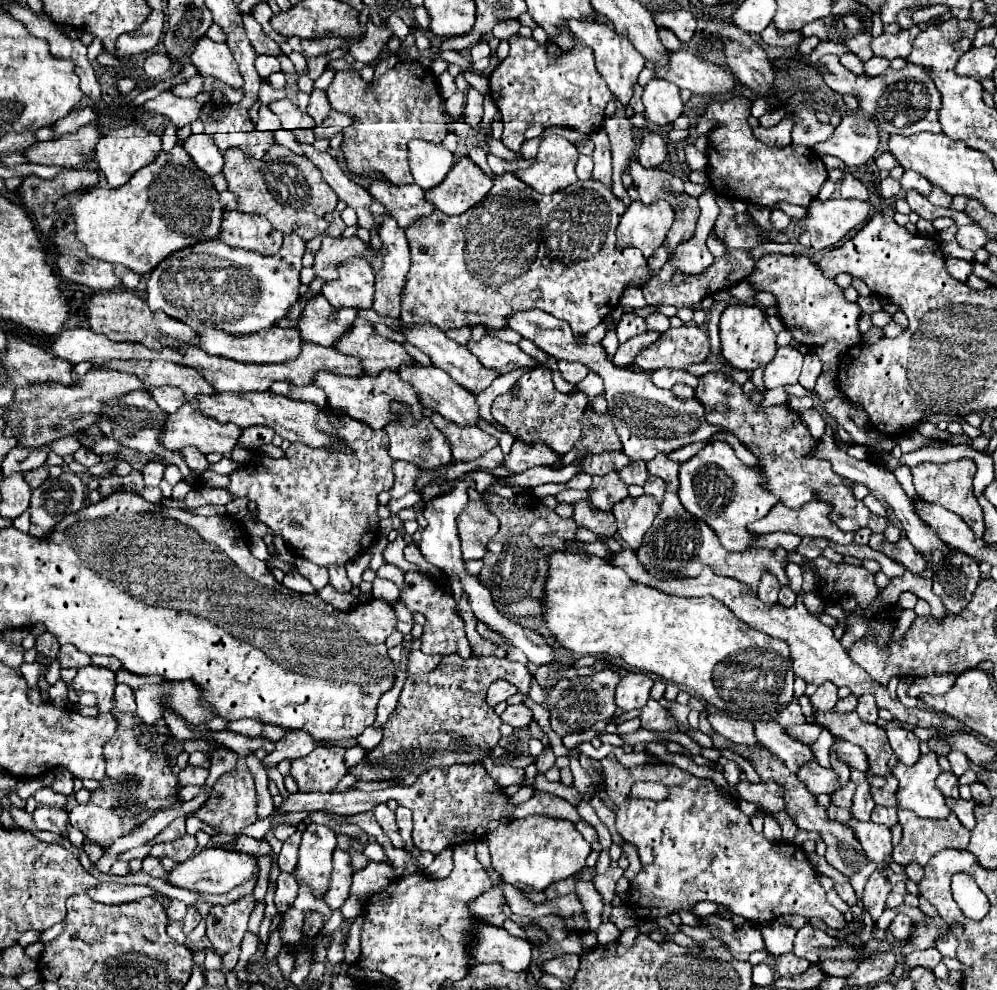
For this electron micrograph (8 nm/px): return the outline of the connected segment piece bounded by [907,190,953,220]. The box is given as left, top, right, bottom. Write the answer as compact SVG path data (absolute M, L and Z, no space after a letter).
M913 190L907 192L907 202L909 202L911 210L917 212L925 220L935 220L939 216L953 216L949 208L937 208L925 196L921 196L919 192L913 192Z

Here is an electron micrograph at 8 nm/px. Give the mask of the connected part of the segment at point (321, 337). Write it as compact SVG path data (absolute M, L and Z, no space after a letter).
M319 294L307 302L299 330L301 336L305 336L305 342L335 346L349 332L355 318L355 308L337 310L323 298L323 294Z

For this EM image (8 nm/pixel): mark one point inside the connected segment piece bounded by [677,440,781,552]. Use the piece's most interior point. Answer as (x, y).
(716, 486)

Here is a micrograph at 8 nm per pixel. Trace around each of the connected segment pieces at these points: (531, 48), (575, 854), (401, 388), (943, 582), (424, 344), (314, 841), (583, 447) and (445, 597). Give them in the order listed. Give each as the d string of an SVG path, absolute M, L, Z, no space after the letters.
M513 34L509 38L509 46L511 46L509 56L493 70L489 78L491 98L495 106L499 108L501 120L503 120L501 140L509 150L517 152L521 148L523 134L531 122L545 122L545 126L563 126L563 128L571 128L583 134L593 134L601 130L603 120L605 120L605 106L613 98L613 94L609 92L605 80L597 72L595 56L593 52L589 52L589 48L585 48L583 44L577 44L573 52L565 52L559 58L549 58L545 44L537 44L533 38L523 38L519 34Z
M529 816L529 818L513 820L507 826L501 824L493 832L489 832L487 844L491 852L491 864L501 874L501 880L513 884L523 892L543 892L547 886L579 874L585 868L587 856L591 854L591 846L585 842L585 838L577 832L577 828L571 822L557 820L557 818L549 820L547 816Z
M319 372L315 386L323 388L327 392L327 402L331 408L335 410L345 410L351 418L361 420L365 424L369 424L371 428L379 430L385 428L391 420L395 420L395 416L391 414L391 402L403 402L409 406L409 412L413 414L415 420L423 418L423 402L419 398L419 394L415 392L415 388L407 382L403 382L399 378L397 372L381 372L379 376L341 376L341 374L331 374L331 372Z
M933 552L929 560L933 572L933 592L941 596L947 614L961 614L973 598L981 580L979 564L963 552Z
M431 324L411 326L411 330L401 330L401 332L407 336L407 342L411 342L413 346L417 346L419 350L423 350L423 352L431 358L433 366L445 370L457 384L461 384L463 388L467 388L467 390L473 392L473 394L483 392L483 390L485 390L487 386L491 386L491 382L499 376L497 370L485 368L485 366L469 352L467 346L461 346L461 344L449 340L449 338L445 336L445 332L441 332L439 328L433 328Z
M309 824L303 830L299 862L295 866L297 884L307 884L315 898L323 898L329 888L331 854L337 846L337 836L323 824Z
M591 406L579 418L581 438L575 442L577 456L593 456L603 452L621 452L621 440L607 414L597 414Z
M407 572L404 575L401 600L411 612L421 612L427 618L427 622L423 626L423 636L421 636L421 650L425 654L439 654L439 656L459 654L463 658L473 656L465 630L463 630L463 620L457 614L455 598L451 592L446 592L433 578L423 576L421 572Z

